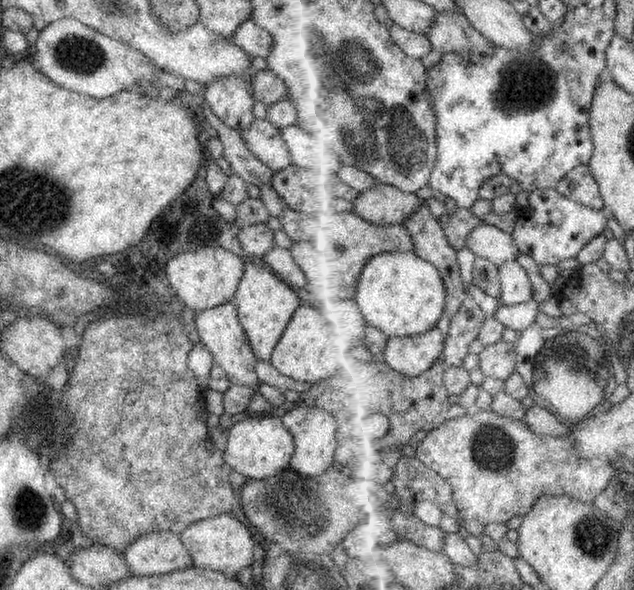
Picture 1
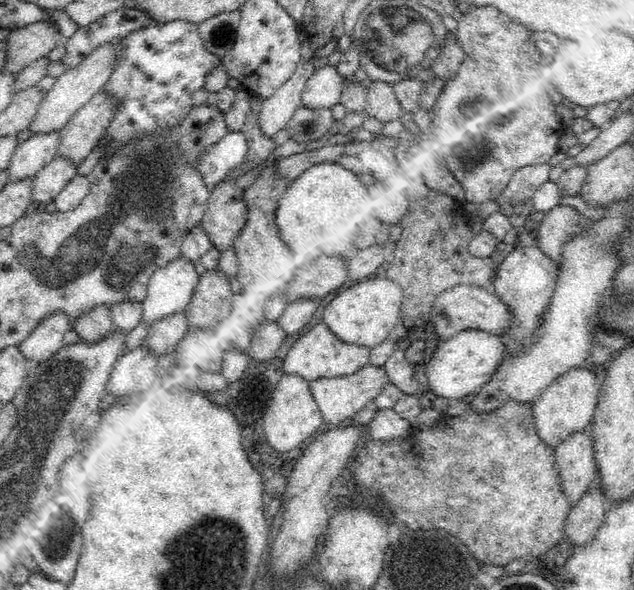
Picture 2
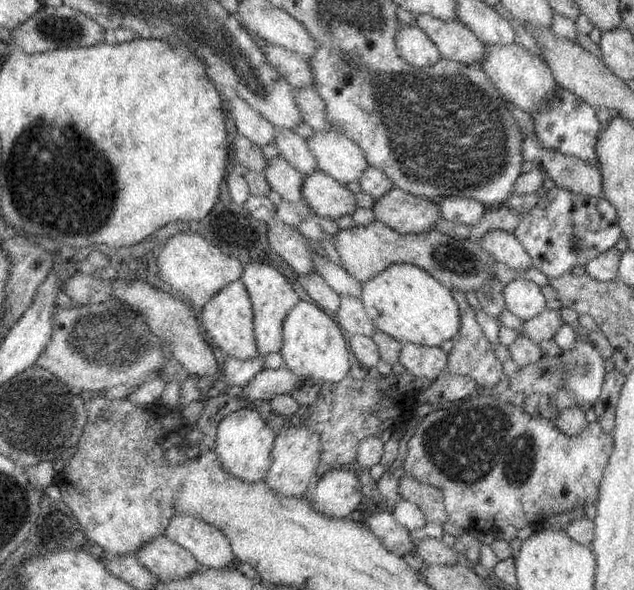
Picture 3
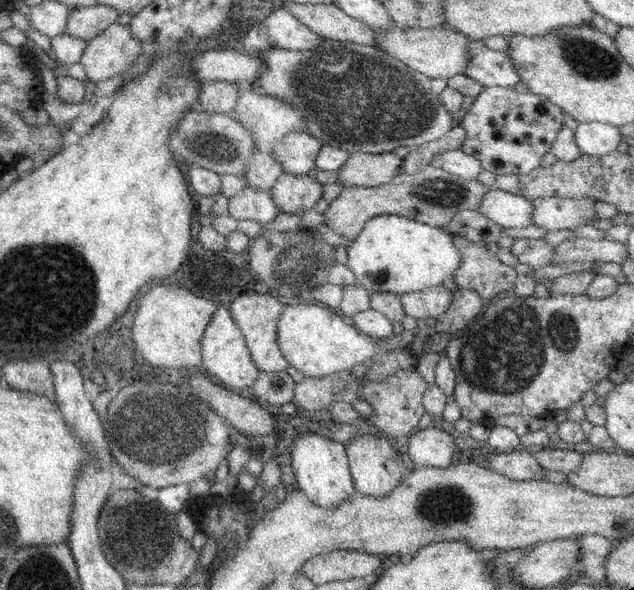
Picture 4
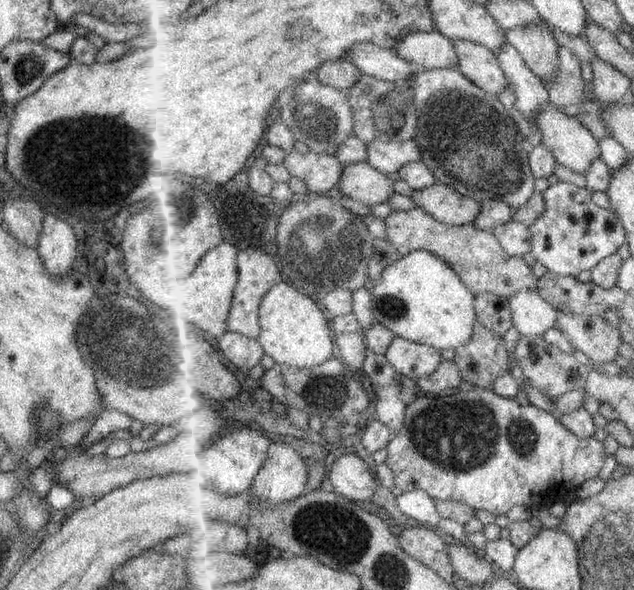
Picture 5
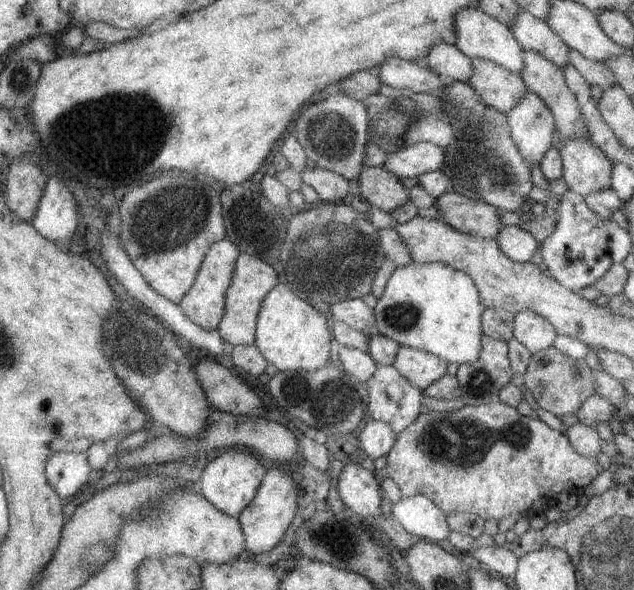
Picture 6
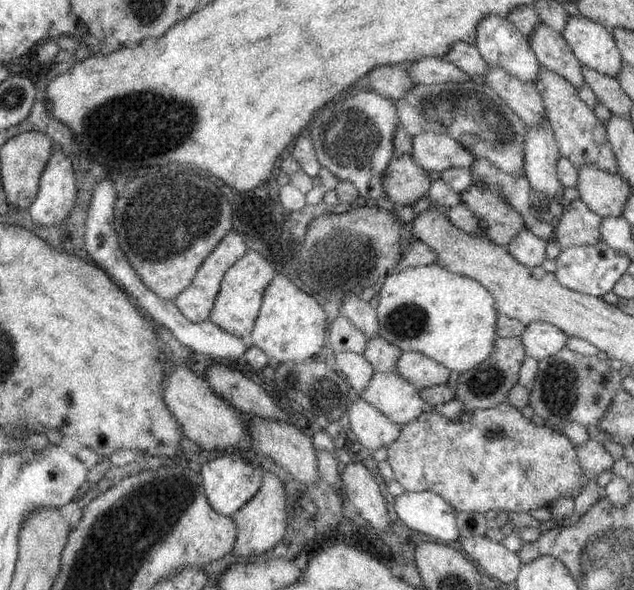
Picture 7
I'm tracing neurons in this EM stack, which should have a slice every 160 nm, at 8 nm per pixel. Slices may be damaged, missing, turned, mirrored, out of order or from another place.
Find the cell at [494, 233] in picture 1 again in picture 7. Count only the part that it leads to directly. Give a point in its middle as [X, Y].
[528, 250]

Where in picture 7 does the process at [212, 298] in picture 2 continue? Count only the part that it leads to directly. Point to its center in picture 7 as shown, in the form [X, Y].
[404, 181]

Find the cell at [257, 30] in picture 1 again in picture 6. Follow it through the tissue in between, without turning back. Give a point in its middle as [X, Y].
[396, 73]

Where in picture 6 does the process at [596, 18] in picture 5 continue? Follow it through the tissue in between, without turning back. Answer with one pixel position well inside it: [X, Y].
[617, 26]

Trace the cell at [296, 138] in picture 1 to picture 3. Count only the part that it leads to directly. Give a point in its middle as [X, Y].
[337, 157]

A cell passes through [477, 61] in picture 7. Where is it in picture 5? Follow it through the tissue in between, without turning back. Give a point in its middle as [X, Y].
[430, 49]

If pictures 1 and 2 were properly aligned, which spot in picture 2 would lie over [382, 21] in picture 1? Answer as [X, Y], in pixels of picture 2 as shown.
[47, 220]

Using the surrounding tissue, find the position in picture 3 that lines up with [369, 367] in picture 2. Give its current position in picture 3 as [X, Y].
[263, 354]

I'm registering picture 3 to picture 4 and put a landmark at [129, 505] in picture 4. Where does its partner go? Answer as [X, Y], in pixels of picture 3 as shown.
[43, 390]

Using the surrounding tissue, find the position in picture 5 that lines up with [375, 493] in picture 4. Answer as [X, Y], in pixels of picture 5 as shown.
[277, 487]

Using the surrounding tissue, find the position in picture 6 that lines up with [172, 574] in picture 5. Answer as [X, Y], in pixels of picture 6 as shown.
[171, 566]

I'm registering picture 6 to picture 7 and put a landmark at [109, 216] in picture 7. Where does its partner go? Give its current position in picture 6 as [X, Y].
[110, 213]

